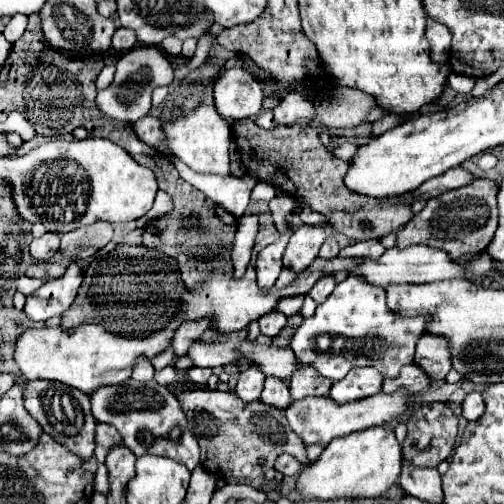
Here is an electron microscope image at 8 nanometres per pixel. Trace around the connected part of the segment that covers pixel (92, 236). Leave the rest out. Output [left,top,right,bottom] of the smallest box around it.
[60,223,114,261]

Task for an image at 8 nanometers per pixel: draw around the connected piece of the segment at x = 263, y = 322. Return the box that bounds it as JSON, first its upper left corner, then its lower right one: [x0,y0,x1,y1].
[258,313,286,337]

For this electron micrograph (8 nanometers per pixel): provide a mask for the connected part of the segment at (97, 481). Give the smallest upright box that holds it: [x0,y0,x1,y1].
[94,465,108,495]

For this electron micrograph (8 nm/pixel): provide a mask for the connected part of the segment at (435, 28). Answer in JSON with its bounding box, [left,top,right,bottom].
[426,19,450,65]

